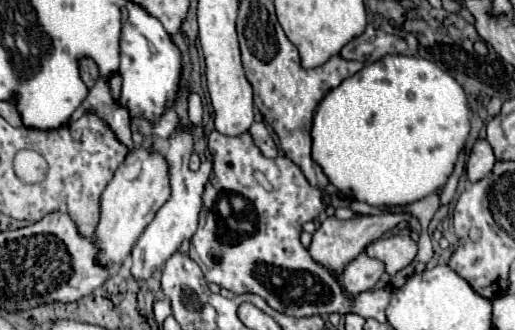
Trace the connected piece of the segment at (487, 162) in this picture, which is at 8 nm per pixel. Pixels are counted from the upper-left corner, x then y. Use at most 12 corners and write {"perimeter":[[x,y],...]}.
{"perimeter":[[478,139],[468,163],[468,181],[492,171],[496,159],[490,145]]}

